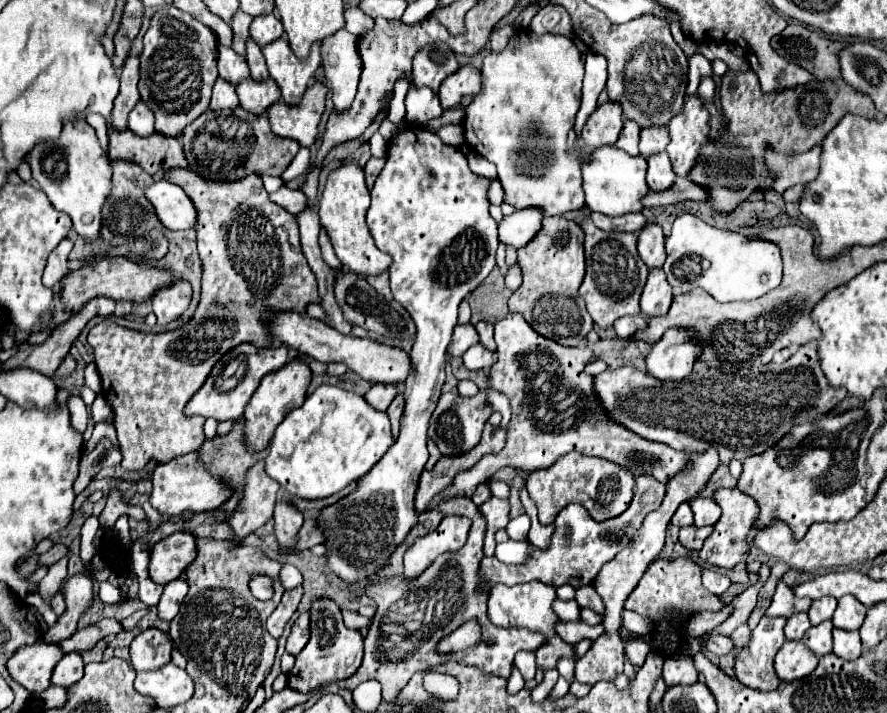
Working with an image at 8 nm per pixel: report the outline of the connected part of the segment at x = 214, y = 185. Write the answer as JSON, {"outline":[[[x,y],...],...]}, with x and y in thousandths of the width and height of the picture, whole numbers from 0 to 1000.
{"outline":[[[196,237],[194,243],[187,243],[185,251],[205,262],[223,299],[223,358],[230,374],[223,433],[210,456],[187,467],[158,467],[140,461],[129,450],[115,450],[99,467],[99,481],[106,489],[106,509],[115,532],[115,554],[129,576],[129,599],[133,604],[133,621],[140,638],[138,655],[144,661],[158,661],[171,644],[176,649],[189,649],[196,641],[223,633],[232,616],[228,593],[212,593],[207,571],[221,546],[230,540],[244,506],[248,506],[253,495],[271,481],[284,481],[286,487],[295,489],[307,487],[307,470],[300,456],[302,442],[320,436],[343,439],[349,425],[363,425],[356,388],[347,377],[338,349],[334,304],[302,282],[302,271],[293,248],[280,245],[271,254],[234,254],[214,237]]]}

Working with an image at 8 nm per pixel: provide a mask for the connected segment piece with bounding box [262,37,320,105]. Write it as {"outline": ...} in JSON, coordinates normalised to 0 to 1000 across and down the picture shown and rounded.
{"outline":[[[317,52],[295,66],[302,102],[313,116],[320,144],[334,147],[345,128],[349,108],[361,94],[361,60],[352,63],[345,83],[334,83],[322,53]]]}

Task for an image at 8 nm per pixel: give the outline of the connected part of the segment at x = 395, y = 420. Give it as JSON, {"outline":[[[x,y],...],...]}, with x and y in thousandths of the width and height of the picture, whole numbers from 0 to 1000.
{"outline":[[[446,554],[446,557],[444,557],[444,562],[440,565],[437,576],[435,576],[435,579],[437,579],[437,585],[440,585],[440,593],[442,593],[442,610],[444,610],[444,616],[449,613],[449,599],[451,599],[453,574],[455,574],[455,557]]]}

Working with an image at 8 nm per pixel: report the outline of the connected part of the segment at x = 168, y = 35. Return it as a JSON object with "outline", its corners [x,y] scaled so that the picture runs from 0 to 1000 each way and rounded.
{"outline":[[[198,10],[176,15],[162,49],[162,72],[158,77],[158,133],[174,156],[176,187],[201,192],[205,181],[234,153],[244,102],[244,52],[241,46]]]}

